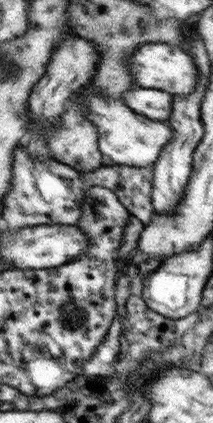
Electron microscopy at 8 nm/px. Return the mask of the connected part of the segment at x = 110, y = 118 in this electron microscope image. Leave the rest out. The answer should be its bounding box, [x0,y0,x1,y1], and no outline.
[72,84,172,166]

